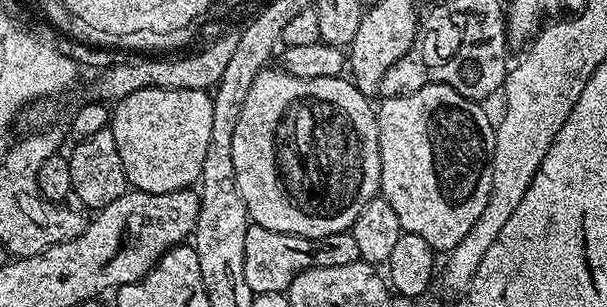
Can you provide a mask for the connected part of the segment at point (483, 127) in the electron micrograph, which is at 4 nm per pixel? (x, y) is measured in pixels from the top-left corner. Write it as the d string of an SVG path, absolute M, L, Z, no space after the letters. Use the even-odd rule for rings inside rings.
M432 83L423 89L419 89L415 93L407 93L406 95L396 95L390 99L382 98L379 106L376 108L377 117L377 136L379 137L379 161L381 162L381 189L380 194L391 205L391 209L395 209L395 214L399 216L399 225L402 232L414 235L415 237L423 237L423 241L427 241L427 245L433 247L434 252L448 253L454 247L459 245L459 241L463 241L466 232L471 229L473 219L467 217L460 211L457 206L461 203L461 198L476 185L481 179L481 170L487 167L487 152L490 150L491 144L495 138L495 127L491 122L489 124L489 115L484 111L482 104L475 99L463 97L455 89L451 89L442 83Z

